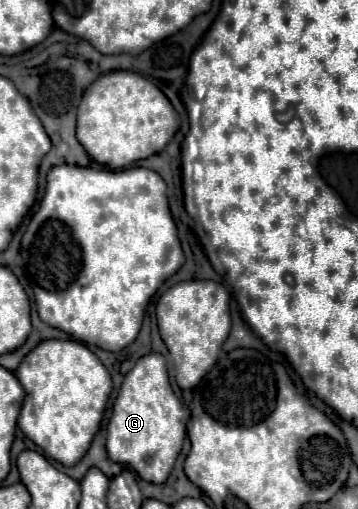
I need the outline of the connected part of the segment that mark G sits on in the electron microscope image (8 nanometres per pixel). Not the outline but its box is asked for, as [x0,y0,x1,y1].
[108,353,188,483]

